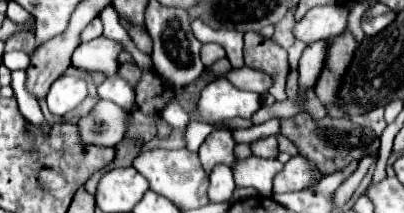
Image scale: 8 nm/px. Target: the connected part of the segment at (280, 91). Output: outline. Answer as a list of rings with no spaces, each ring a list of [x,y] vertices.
[[[249,31],[245,35],[245,65],[271,75],[273,85],[269,87],[269,93],[273,93],[277,101],[283,101],[287,97],[285,81],[289,75],[289,63],[287,51],[283,47],[279,47],[271,39],[261,37],[259,33]]]

